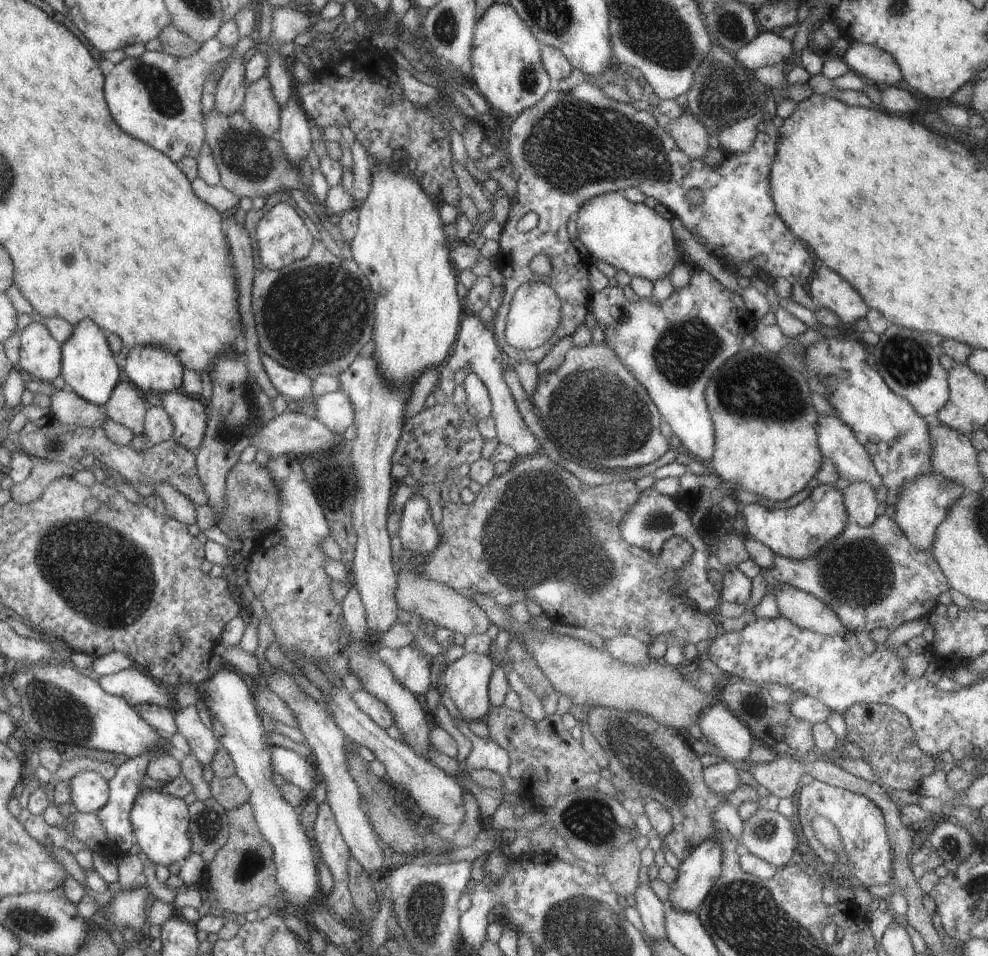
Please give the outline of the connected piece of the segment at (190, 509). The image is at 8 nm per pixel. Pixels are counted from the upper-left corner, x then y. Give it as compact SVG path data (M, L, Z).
M154 483L152 486L155 495L163 501L171 518L186 525L196 522L196 506L186 496L167 483Z

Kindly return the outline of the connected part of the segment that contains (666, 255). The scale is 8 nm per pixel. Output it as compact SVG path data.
M609 191L591 197L577 209L573 218L576 236L591 258L607 262L616 270L624 270L630 277L653 282L656 278L669 275L677 261L689 263L671 235L669 221L644 203L632 203L619 192Z

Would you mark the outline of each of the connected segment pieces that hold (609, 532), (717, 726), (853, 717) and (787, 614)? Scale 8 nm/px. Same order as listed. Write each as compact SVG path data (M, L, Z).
M504 358L502 368L503 380L527 428L541 442L542 453L518 458L509 471L500 476L493 475L485 485L481 485L471 504L448 502L442 505L442 521L436 526L440 534L438 545L427 554L412 555L402 546L399 554L401 568L443 583L466 599L473 600L474 593L487 595L502 607L532 597L552 623L593 631L604 641L619 635L631 635L646 645L663 641L666 646L681 648L687 644L695 645L698 640L712 642L717 636L716 622L689 608L678 596L678 570L690 559L692 546L684 538L672 536L662 544L660 555L654 557L623 540L618 524L640 493L634 480L613 480L608 484L590 486L561 470L556 463L563 459L550 439L543 441L548 437L547 432L507 359Z
M721 700L705 705L699 711L696 723L708 742L719 748L723 759L747 760L755 739L751 738L749 728L727 710Z
M857 703L839 714L845 723L847 740L854 742L862 750L862 760L869 764L879 778L878 784L887 791L915 792L918 778L933 773L935 757L919 750L909 719L896 708L881 703Z
M783 583L769 587L768 592L773 594L779 614L799 628L820 635L847 631L830 608L812 594Z

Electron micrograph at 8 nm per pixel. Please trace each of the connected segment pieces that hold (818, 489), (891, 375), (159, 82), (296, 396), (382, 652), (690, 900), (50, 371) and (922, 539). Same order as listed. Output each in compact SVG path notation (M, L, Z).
M819 483L801 502L788 508L767 508L758 503L739 506L745 517L747 530L773 554L801 560L818 551L828 540L837 536L848 523L840 490L828 483Z
M891 324L880 334L877 346L873 348L873 367L891 392L907 400L919 416L930 419L949 398L946 371L939 363L939 354L940 346L929 345L925 341L925 334Z
M215 37L206 40L202 48L186 57L175 57L163 51L144 50L135 58L126 56L105 76L103 94L113 122L129 136L153 146L156 151L176 163L181 158L194 158L204 140L203 119L201 117L201 88L206 76L211 74L215 64L229 56L233 47L224 47Z
M260 353L260 361L273 388L286 400L306 400L311 395L311 378L281 366L269 355Z
M410 645L398 649L379 646L375 648L375 656L391 669L393 676L409 692L425 695L429 690L431 658L427 654L418 653Z
M715 837L703 839L680 862L677 876L668 887L668 900L682 911L697 908L720 875L722 846Z
M25 320L25 328L20 333L18 349L19 359L16 362L18 370L25 370L31 377L43 382L50 382L61 372L60 344L55 342L41 322Z
M925 471L909 479L896 492L893 508L893 522L899 526L915 550L932 550L935 527L947 514L947 509L963 494L962 486L937 471Z

